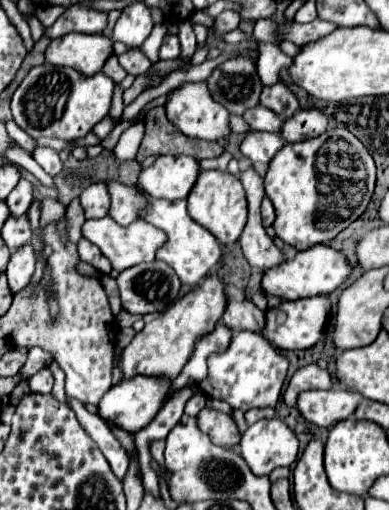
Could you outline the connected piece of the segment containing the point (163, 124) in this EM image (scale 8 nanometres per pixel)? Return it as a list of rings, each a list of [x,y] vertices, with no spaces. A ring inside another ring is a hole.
[[[157,106],[151,108],[145,116],[147,126],[145,126],[145,136],[137,152],[137,160],[143,162],[147,156],[157,156],[157,154],[187,154],[197,160],[203,158],[215,158],[225,152],[221,142],[205,142],[197,138],[189,138],[181,134],[165,116],[165,108]]]

